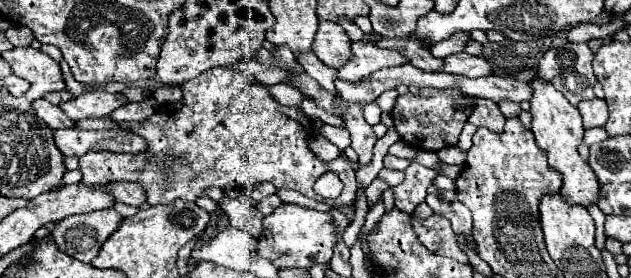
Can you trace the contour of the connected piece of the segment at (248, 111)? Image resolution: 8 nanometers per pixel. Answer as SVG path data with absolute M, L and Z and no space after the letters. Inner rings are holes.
M215 67L183 83L183 99L179 103L159 107L153 117L141 123L121 123L123 129L135 131L149 141L149 153L145 153L145 157L89 151L79 159L79 169L83 173L81 183L107 185L115 181L135 181L145 187L149 205L173 203L175 199L195 201L207 187L251 190L257 183L295 189L333 207L351 205L357 191L351 161L339 155L323 163L307 147L311 123L305 113L299 107L277 103L265 85L249 85L247 79L249 75L231 67ZM327 171L335 173L345 185L343 193L335 199L323 199L313 191L315 181Z

